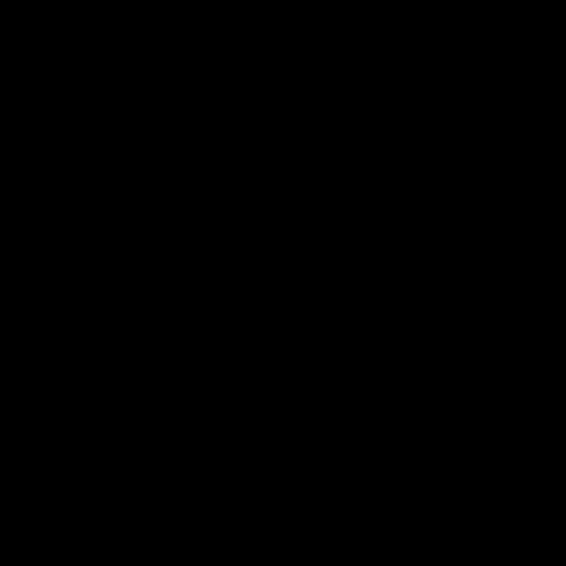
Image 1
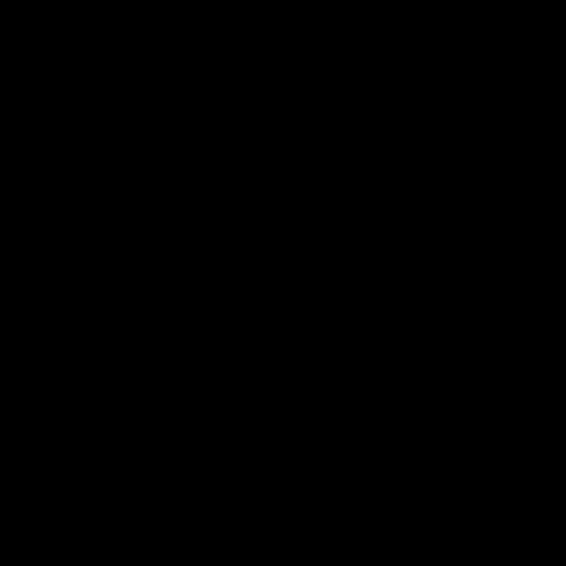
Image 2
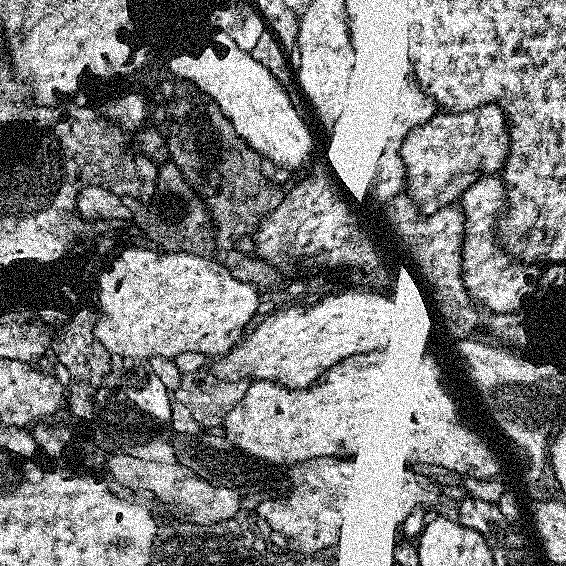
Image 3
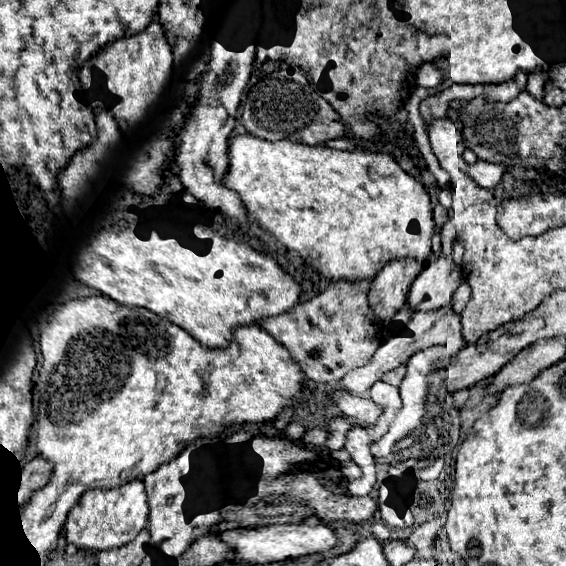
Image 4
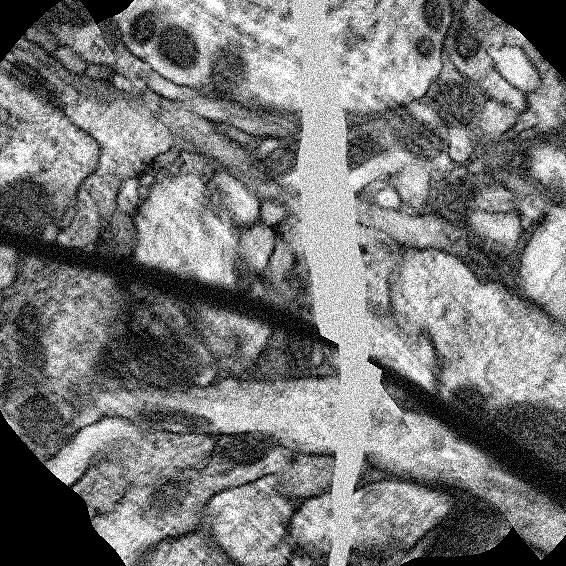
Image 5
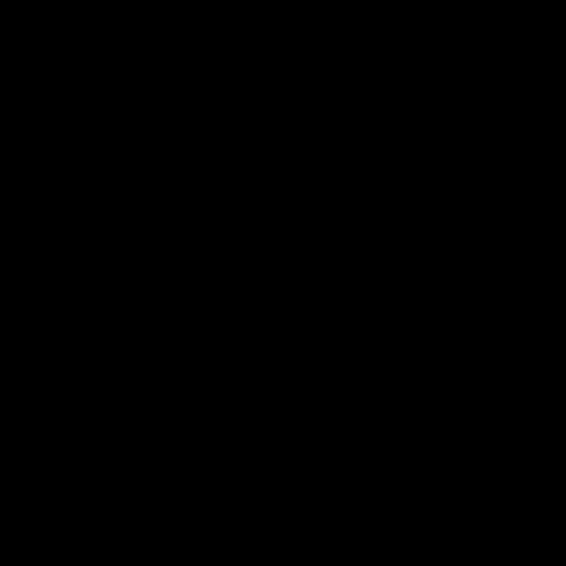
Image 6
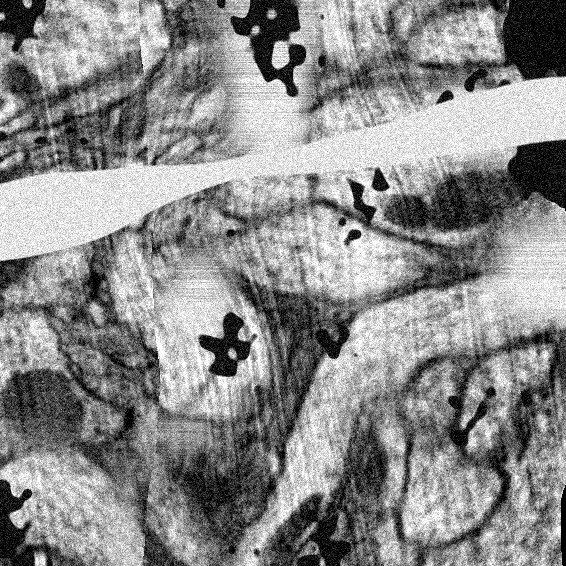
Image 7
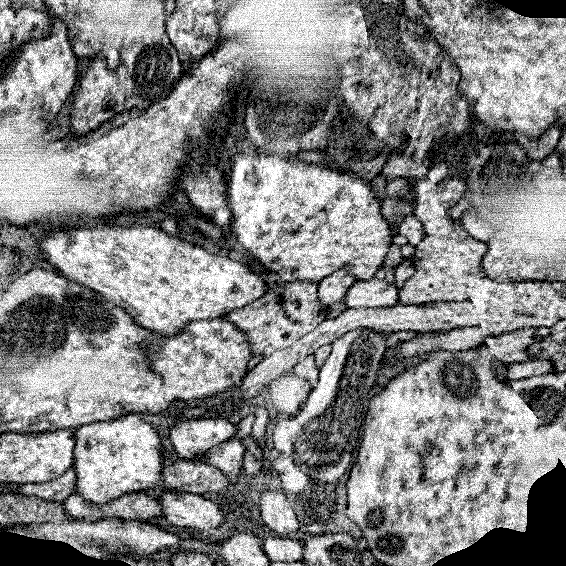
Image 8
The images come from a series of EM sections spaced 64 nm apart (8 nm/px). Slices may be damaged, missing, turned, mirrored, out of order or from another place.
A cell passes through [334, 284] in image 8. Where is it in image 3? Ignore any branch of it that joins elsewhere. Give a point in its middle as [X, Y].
[187, 363]

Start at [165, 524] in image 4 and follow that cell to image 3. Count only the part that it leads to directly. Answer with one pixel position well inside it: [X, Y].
[450, 554]

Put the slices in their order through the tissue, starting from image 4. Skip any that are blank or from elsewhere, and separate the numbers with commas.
4, 8, 5, 7, 3

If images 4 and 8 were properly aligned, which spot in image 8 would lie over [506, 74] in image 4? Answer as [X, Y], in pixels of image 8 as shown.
[541, 133]

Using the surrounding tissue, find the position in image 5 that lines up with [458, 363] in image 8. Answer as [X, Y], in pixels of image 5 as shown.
[218, 89]

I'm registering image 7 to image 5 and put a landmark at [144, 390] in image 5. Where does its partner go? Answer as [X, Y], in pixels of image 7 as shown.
[258, 530]

